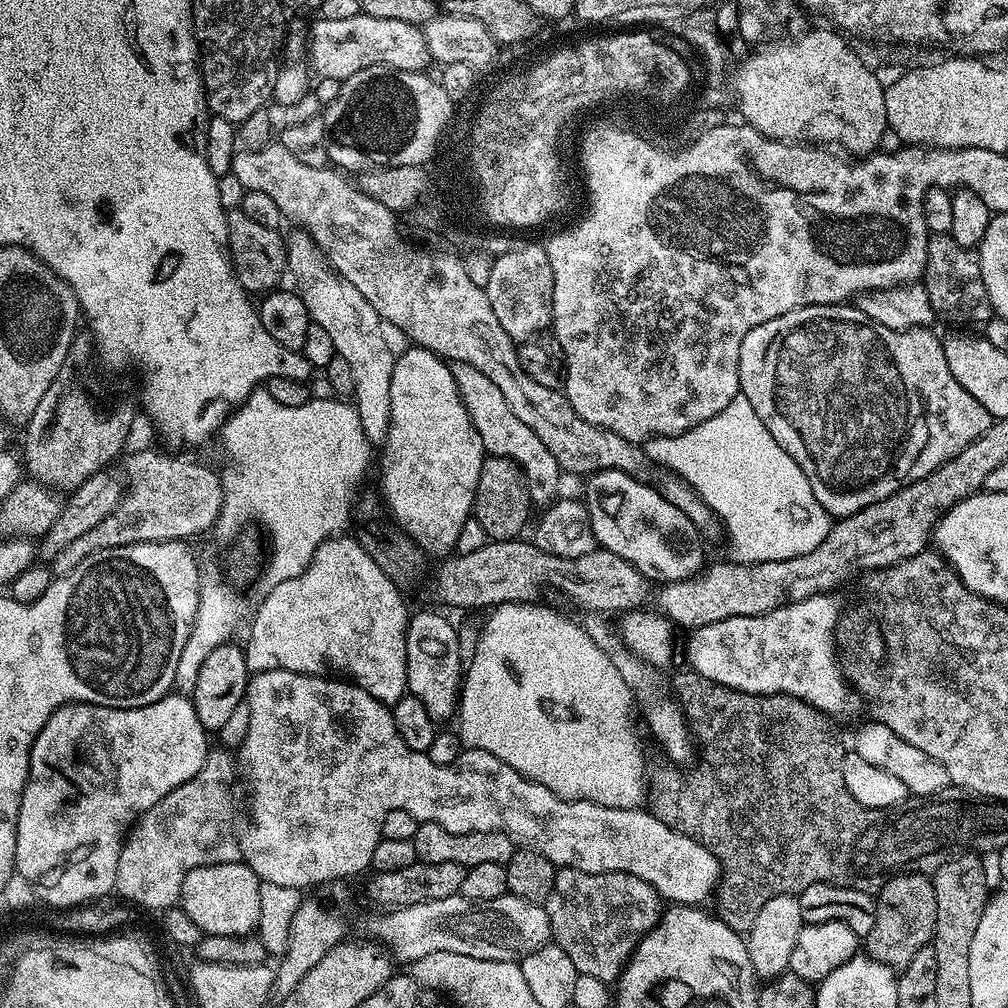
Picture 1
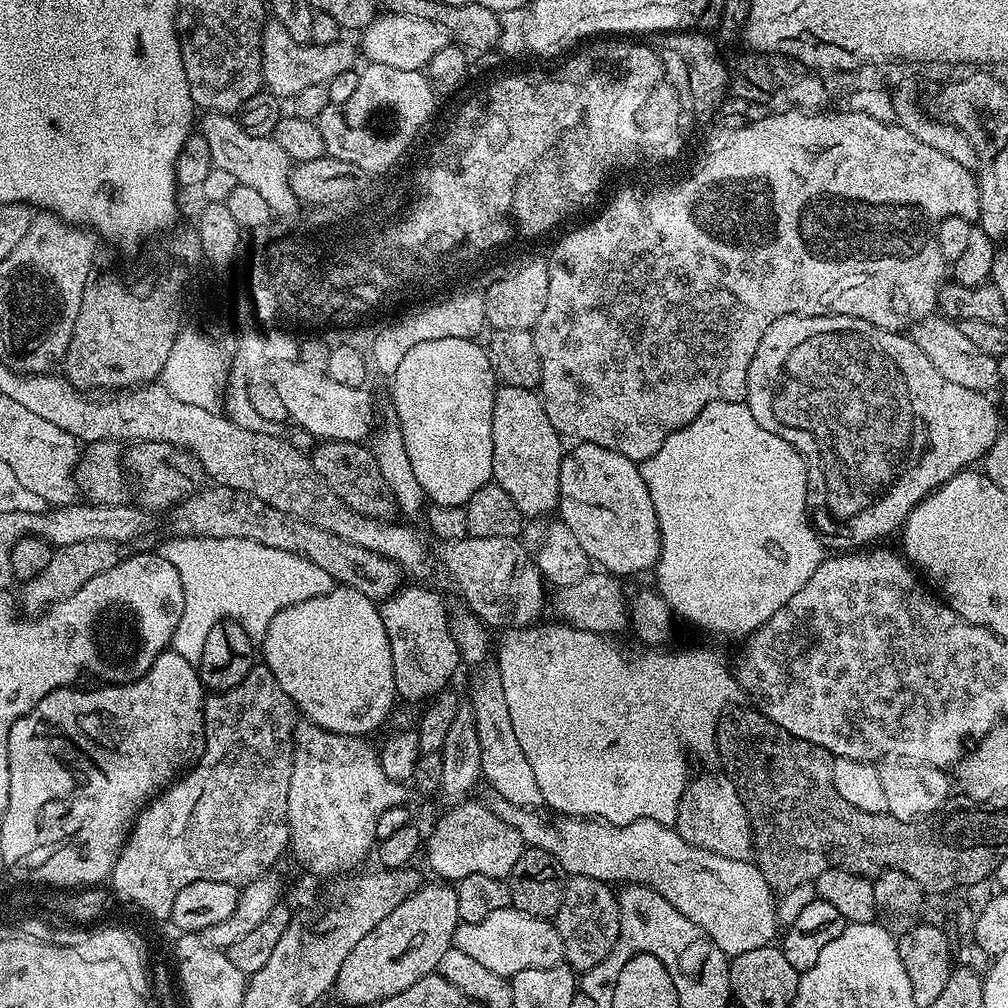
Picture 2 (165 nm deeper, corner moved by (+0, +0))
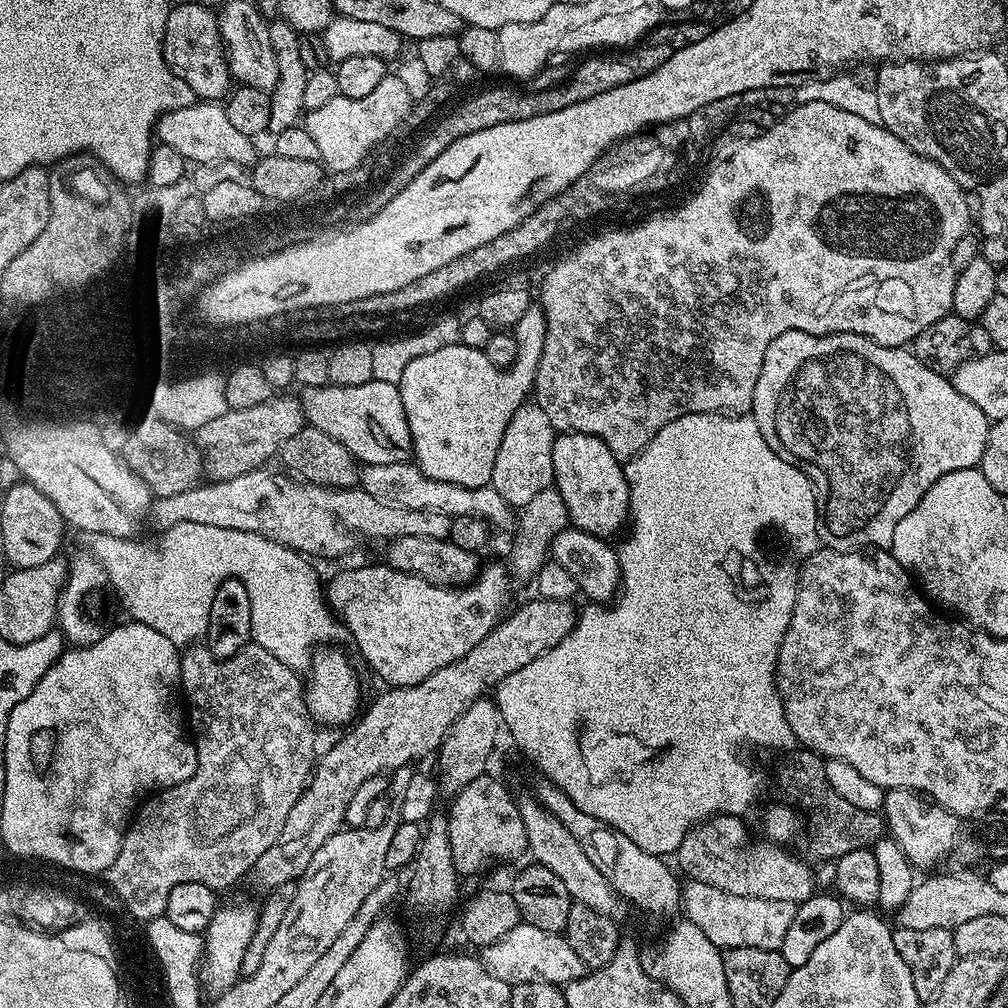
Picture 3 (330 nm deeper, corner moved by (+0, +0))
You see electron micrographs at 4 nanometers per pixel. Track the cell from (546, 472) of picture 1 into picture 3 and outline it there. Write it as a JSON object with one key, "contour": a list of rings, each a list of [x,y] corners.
{"contour":[[[534,402],[521,403],[514,410],[506,430],[502,434],[500,449],[494,458],[491,488],[498,490],[502,498],[519,510],[526,506],[542,490],[553,487],[555,472],[551,461],[551,451],[558,435],[555,428],[550,426],[550,418]]]}

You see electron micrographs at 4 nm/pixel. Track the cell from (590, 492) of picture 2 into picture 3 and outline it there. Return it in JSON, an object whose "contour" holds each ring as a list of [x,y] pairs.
{"contour":[[[581,432],[559,433],[554,450],[554,484],[566,502],[568,519],[575,528],[595,536],[612,537],[624,524],[630,514],[629,484],[626,482],[624,467],[601,439]]]}

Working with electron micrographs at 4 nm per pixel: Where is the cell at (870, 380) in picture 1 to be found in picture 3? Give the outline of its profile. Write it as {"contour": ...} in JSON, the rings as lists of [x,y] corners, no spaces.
{"contour":[[[790,330],[774,338],[774,342],[770,342],[770,350],[766,350],[766,358],[762,362],[762,374],[758,374],[758,386],[754,386],[750,415],[756,421],[758,430],[762,430],[762,438],[766,438],[770,450],[774,450],[778,458],[802,469],[812,480],[812,486],[816,489],[816,503],[820,518],[819,539],[827,547],[837,550],[887,549],[892,543],[898,522],[902,522],[902,518],[906,518],[906,514],[910,514],[910,510],[918,506],[922,494],[926,494],[926,490],[930,490],[930,486],[934,486],[938,478],[954,470],[966,470],[979,465],[982,454],[986,450],[986,438],[990,427],[988,416],[982,414],[982,410],[978,410],[978,406],[974,406],[970,398],[962,398],[962,394],[958,394],[951,379],[943,371],[921,360],[915,351],[907,347],[882,346],[870,338],[849,332],[819,336]]]}

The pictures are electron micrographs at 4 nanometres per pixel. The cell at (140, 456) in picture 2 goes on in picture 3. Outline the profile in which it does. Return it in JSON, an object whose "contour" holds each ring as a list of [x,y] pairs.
{"contour":[[[290,394],[273,395],[271,400],[258,406],[232,408],[220,418],[194,429],[194,444],[202,450],[207,475],[213,481],[229,480],[238,474],[265,467],[269,463],[267,460],[279,453],[286,438],[294,438],[298,430],[306,427],[303,403],[297,397],[295,400],[286,395]]]}

